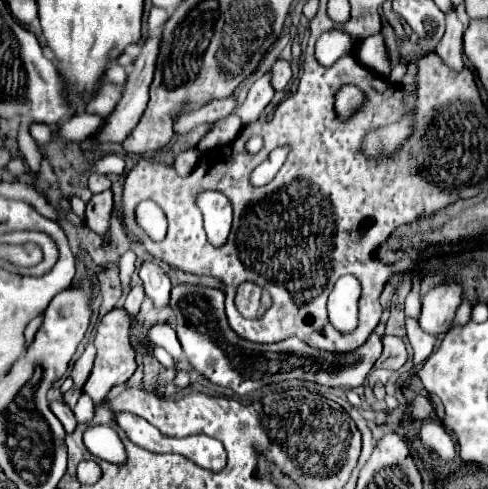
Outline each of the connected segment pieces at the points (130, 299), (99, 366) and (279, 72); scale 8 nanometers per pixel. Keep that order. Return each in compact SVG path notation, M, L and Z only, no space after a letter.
M133 286L133 288L129 290L129 294L127 294L127 298L125 298L124 308L129 314L137 315L140 311L143 298L145 298L143 288L141 288L141 286Z
M115 308L101 318L93 344L97 348L97 358L95 358L95 366L91 370L91 376L83 386L83 392L89 394L93 404L97 406L97 404L103 404L107 400L107 394L113 386L127 382L133 376L133 372L137 370L135 350L129 344L129 316L123 308Z
M279 58L275 64L273 64L273 78L271 78L271 84L275 90L283 90L289 80L291 80L293 72L291 72L291 62L285 60L285 58Z

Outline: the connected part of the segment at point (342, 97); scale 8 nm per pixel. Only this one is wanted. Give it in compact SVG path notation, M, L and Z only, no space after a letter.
M345 86L345 88L341 88L335 98L337 98L337 100L335 100L335 110L337 110L339 116L345 116L345 118L351 116L351 114L357 110L357 106L363 102L363 94L361 94L361 90L355 88L355 86Z

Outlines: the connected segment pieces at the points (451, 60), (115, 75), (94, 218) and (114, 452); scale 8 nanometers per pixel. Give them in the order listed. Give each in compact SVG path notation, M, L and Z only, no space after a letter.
M455 10L447 14L447 30L445 30L445 36L441 38L439 46L437 46L437 56L441 56L441 60L445 62L447 68L453 68L453 70L459 70L465 66L465 60L463 60L463 24L457 20L455 16Z
M111 62L107 68L105 68L105 74L103 74L103 82L113 82L113 84L123 84L125 82L125 70Z
M110 189L95 194L89 202L87 202L87 210L85 210L85 222L87 228L103 234L110 228L110 220L114 208L113 193Z
M91 426L83 436L85 446L89 452L101 460L123 464L125 462L125 448L119 440L117 432L111 426Z

